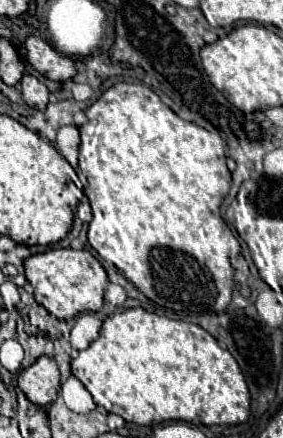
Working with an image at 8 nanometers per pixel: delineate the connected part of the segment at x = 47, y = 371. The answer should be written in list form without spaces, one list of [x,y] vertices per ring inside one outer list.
[[[38,358],[32,366],[24,368],[18,374],[18,388],[26,398],[38,406],[50,404],[56,400],[60,390],[60,370],[52,358]]]

